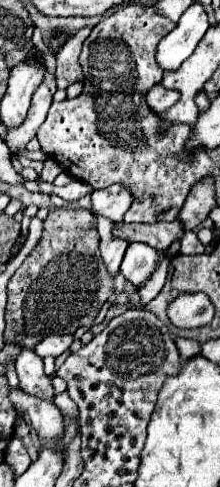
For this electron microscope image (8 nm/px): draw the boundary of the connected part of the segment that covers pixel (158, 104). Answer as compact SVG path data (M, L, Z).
M154 85L150 87L150 91L146 93L146 103L154 113L160 113L168 107L172 107L178 101L178 91L170 91L164 89L162 85Z

